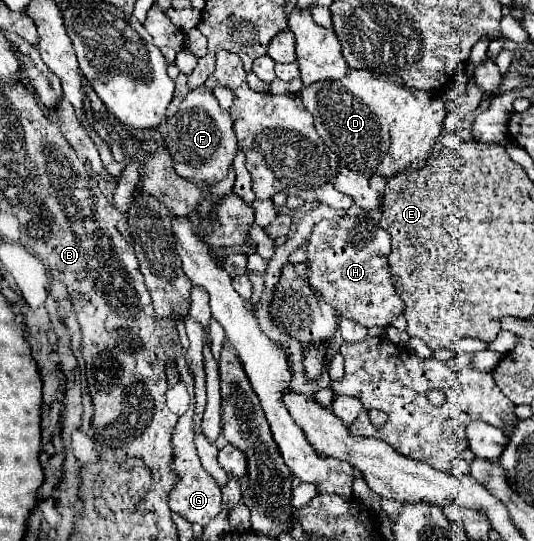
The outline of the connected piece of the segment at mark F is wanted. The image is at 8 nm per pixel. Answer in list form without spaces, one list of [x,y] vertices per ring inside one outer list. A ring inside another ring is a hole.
[[[200,86],[192,90],[166,122],[164,144],[174,158],[174,170],[192,182],[206,182],[208,186],[218,184],[232,166],[236,156],[236,134],[232,128],[232,118],[226,110],[220,108],[212,90]]]

